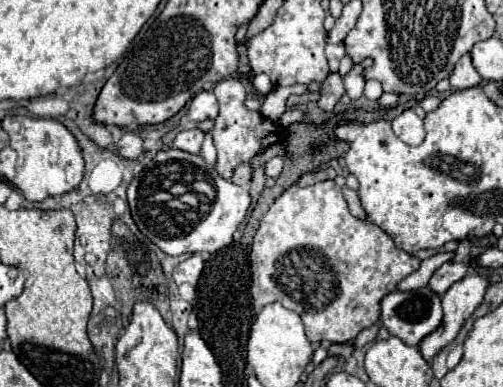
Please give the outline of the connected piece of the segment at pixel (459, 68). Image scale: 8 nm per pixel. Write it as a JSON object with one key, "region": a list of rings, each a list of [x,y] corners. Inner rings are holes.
{"region":[[[466,53],[460,57],[460,61],[456,63],[454,71],[450,73],[450,87],[452,89],[470,89],[470,87],[478,87],[482,83],[480,73],[476,71],[476,67],[472,65],[472,55]]]}

